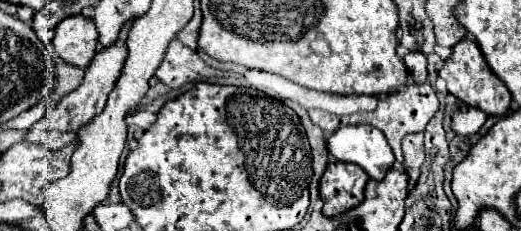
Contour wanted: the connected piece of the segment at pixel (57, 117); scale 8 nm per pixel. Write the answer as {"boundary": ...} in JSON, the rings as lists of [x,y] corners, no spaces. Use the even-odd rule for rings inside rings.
{"boundary":[[[126,24],[126,28],[122,28],[122,36],[118,38],[118,44],[114,44],[114,48],[106,48],[100,50],[94,60],[90,62],[90,66],[86,68],[84,80],[82,84],[66,94],[56,106],[52,106],[36,124],[30,126],[30,130],[24,134],[26,142],[36,142],[46,146],[48,150],[56,152],[66,144],[76,142],[76,132],[82,124],[86,124],[86,120],[90,120],[90,116],[96,116],[98,112],[102,112],[102,108],[106,106],[106,96],[112,92],[114,88],[114,80],[118,80],[118,72],[122,70],[122,60],[126,58],[126,32],[130,32],[130,24]]]}

